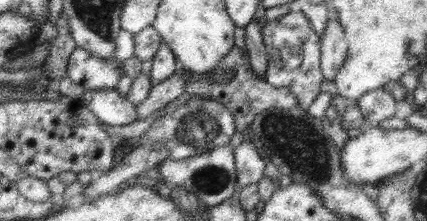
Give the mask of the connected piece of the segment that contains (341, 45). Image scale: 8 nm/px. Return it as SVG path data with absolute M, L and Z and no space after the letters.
M336 17L326 21L324 30L319 36L319 68L322 78L334 84L334 76L347 54L346 39L343 28L339 25Z

